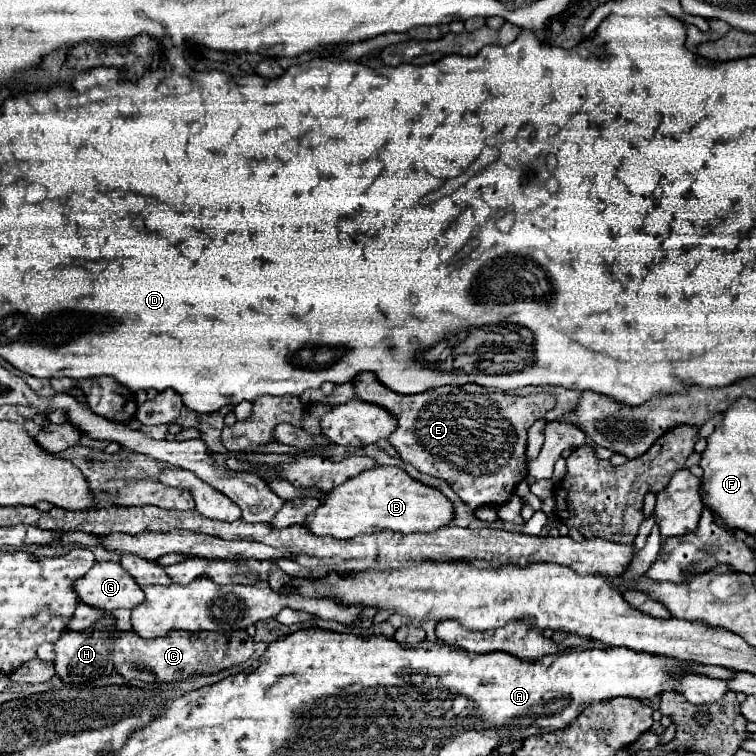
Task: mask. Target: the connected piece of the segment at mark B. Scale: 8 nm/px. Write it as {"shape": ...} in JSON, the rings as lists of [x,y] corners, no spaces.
{"shape":[[[377,466],[341,486],[335,486],[331,494],[327,494],[321,508],[309,516],[305,526],[317,536],[335,536],[347,540],[377,530],[393,530],[403,534],[435,532],[449,526],[453,518],[453,502],[441,490],[413,480],[399,466]]]}

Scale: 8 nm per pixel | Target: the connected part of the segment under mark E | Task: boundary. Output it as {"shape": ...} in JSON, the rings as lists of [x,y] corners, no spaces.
{"shape":[[[373,372],[359,374],[355,380],[355,390],[361,400],[379,404],[397,418],[399,426],[389,436],[389,442],[399,450],[401,458],[425,474],[445,478],[453,486],[453,490],[461,496],[461,500],[469,504],[469,508],[479,508],[487,504],[499,506],[509,500],[513,488],[527,476],[527,464],[525,464],[527,430],[533,426],[533,422],[541,420],[555,402],[549,394],[511,396],[505,392],[489,392],[477,384],[443,386],[437,390],[421,392],[417,396],[405,396],[399,392],[391,392],[385,384],[377,380]]]}

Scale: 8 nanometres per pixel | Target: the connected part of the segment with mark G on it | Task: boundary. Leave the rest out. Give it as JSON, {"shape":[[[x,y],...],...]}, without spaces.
{"shape":[[[97,562],[81,580],[75,580],[75,586],[79,600],[95,608],[133,610],[145,600],[137,580],[119,562]]]}

